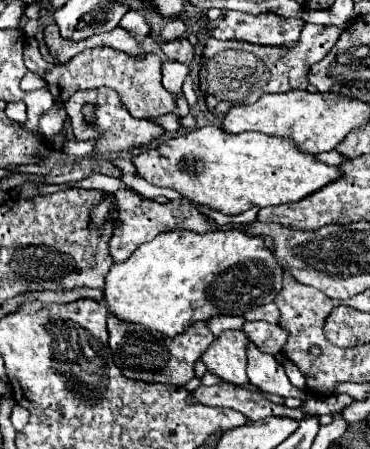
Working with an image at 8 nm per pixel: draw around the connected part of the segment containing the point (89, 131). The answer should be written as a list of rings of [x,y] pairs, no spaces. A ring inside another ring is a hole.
[[[100,86],[100,88],[94,88],[94,90],[82,90],[82,92],[76,92],[66,104],[66,114],[70,118],[70,126],[72,126],[72,134],[76,140],[94,140],[94,152],[96,154],[106,154],[106,152],[122,152],[122,150],[128,150],[132,148],[142,148],[142,146],[148,146],[152,140],[160,138],[166,130],[154,122],[148,120],[148,136],[134,136],[136,130],[138,130],[138,120],[130,116],[130,112],[124,108],[118,92],[114,92],[112,88],[106,88],[106,86]],[[84,104],[96,104],[96,124],[94,126],[88,126],[82,118],[82,106]]]

